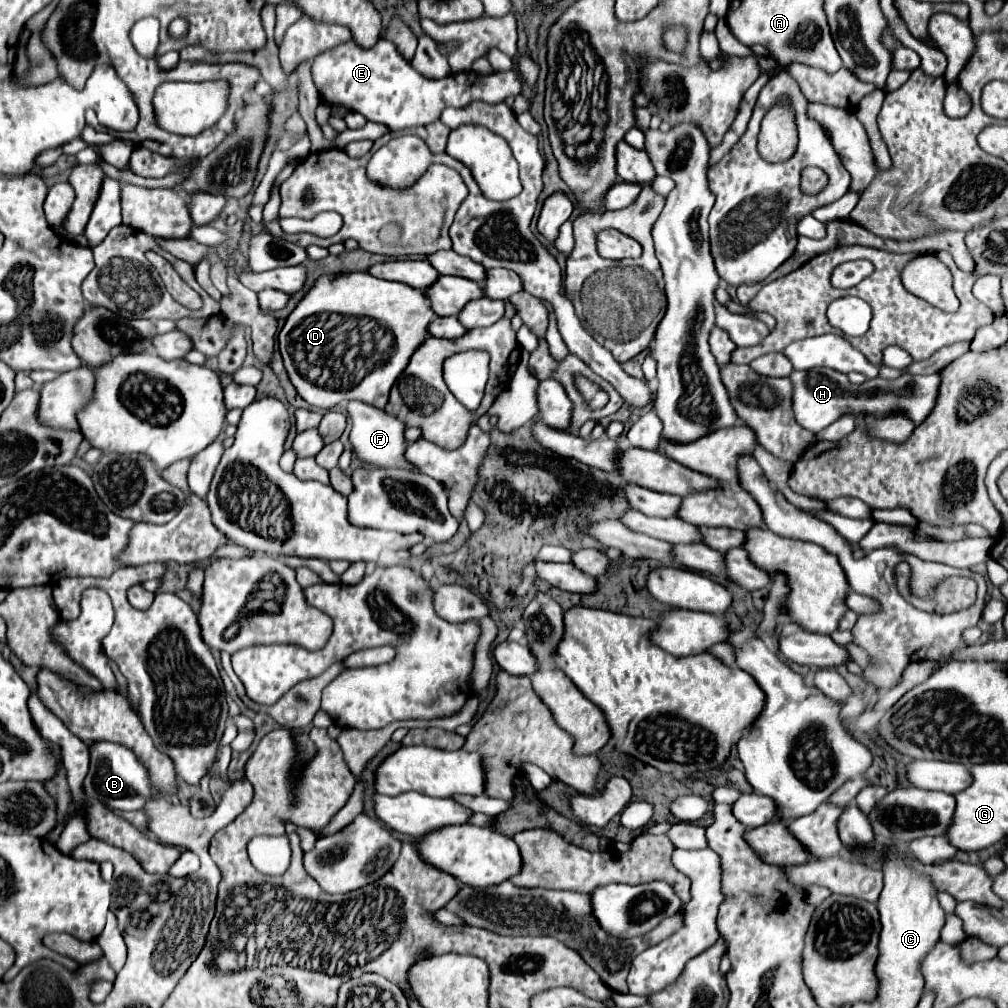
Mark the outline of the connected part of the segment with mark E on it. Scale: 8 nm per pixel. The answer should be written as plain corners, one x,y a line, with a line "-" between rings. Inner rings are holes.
379,39
377,45
367,51
353,41
347,41
327,53
321,53
311,65
311,77
319,89
321,101
329,105
345,105
351,111
363,113
369,121
387,125
391,131
433,123
445,107
463,109
471,101
495,105
507,97
517,97
523,93
523,79
515,69
493,71
485,77
485,81
471,71
442,79
423,77
399,55
395,45
385,39

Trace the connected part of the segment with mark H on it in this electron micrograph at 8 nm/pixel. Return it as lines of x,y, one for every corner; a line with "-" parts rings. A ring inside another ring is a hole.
813,367
807,371
793,371
793,411
795,419
801,427
813,429
813,433
819,433
827,425
835,423
841,415
851,413
853,417
859,415
883,415
883,413
903,413
911,417
915,425
919,421
927,419
931,409
935,407
937,393
939,393
939,373
933,375
909,375
903,373
899,379
867,379
863,385
851,385
845,373
839,373
835,369
827,367

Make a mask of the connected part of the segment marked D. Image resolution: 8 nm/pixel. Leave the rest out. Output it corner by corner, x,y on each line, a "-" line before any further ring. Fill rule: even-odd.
369,273
323,275
315,281
311,291
299,301
299,305
287,317
279,333
279,349
293,387
297,389
299,397
305,399
311,407
331,409
339,405
343,399
359,399
383,409
387,405
393,383
407,367
415,349
429,337
427,327
433,321
433,315
435,313
427,301
427,295
421,289
413,289
405,283
383,281
-
339,333
343,333
343,341
339,341

